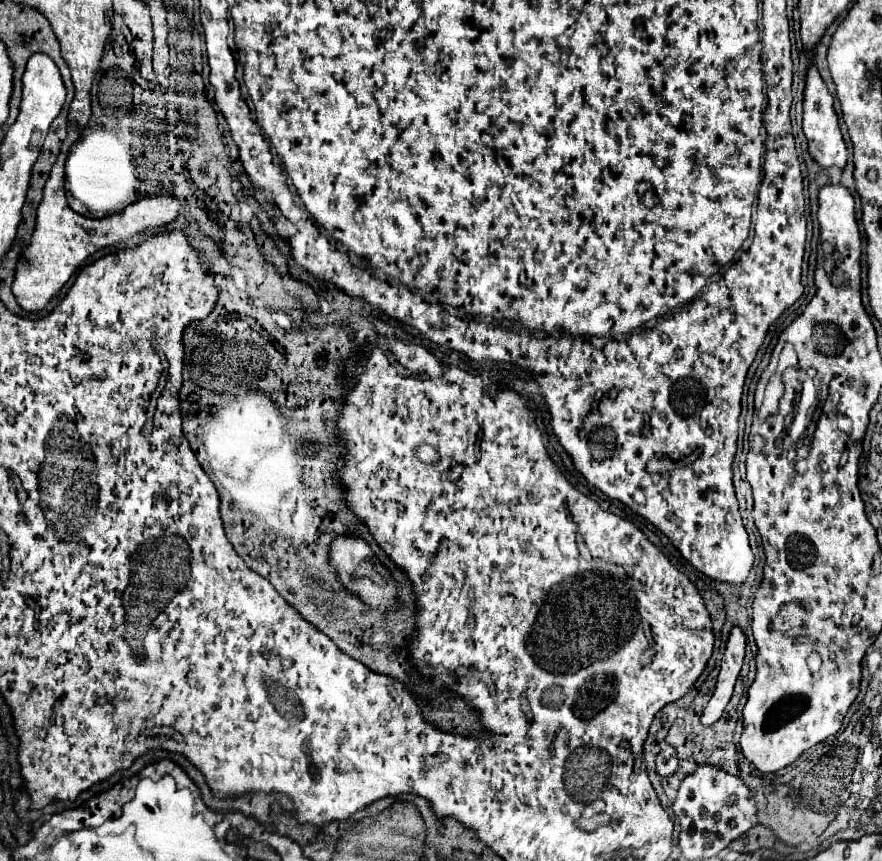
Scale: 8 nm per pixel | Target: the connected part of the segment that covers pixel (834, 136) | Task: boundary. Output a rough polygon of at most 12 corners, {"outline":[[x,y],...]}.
{"outline":[[811,68],[803,132],[821,168],[843,168],[847,146],[833,96]]}

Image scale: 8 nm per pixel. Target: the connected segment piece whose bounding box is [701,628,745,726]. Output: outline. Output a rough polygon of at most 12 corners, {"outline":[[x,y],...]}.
{"outline":[[733,628],[717,688],[701,722],[711,726],[733,694],[745,656],[745,636]]}

